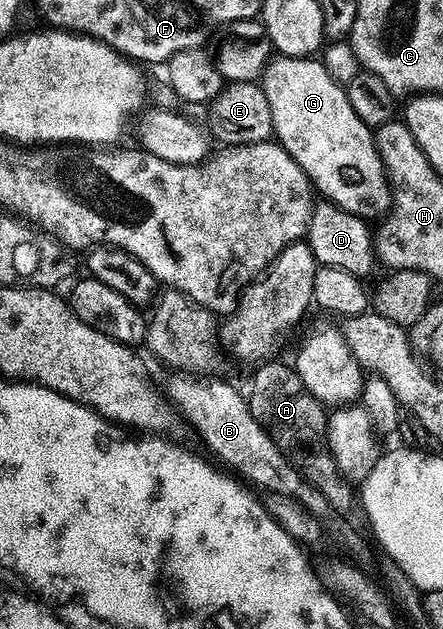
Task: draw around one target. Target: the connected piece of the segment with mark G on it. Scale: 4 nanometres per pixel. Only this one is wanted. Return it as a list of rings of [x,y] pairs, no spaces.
[[[273,56],[264,69],[262,88],[266,103],[270,103],[272,131],[275,140],[302,167],[302,171],[312,183],[312,188],[320,193],[325,202],[337,205],[342,211],[352,213],[355,217],[373,219],[383,218],[392,207],[392,190],[388,184],[388,175],[376,149],[373,130],[350,107],[348,90],[326,71],[320,59],[310,57]]]

